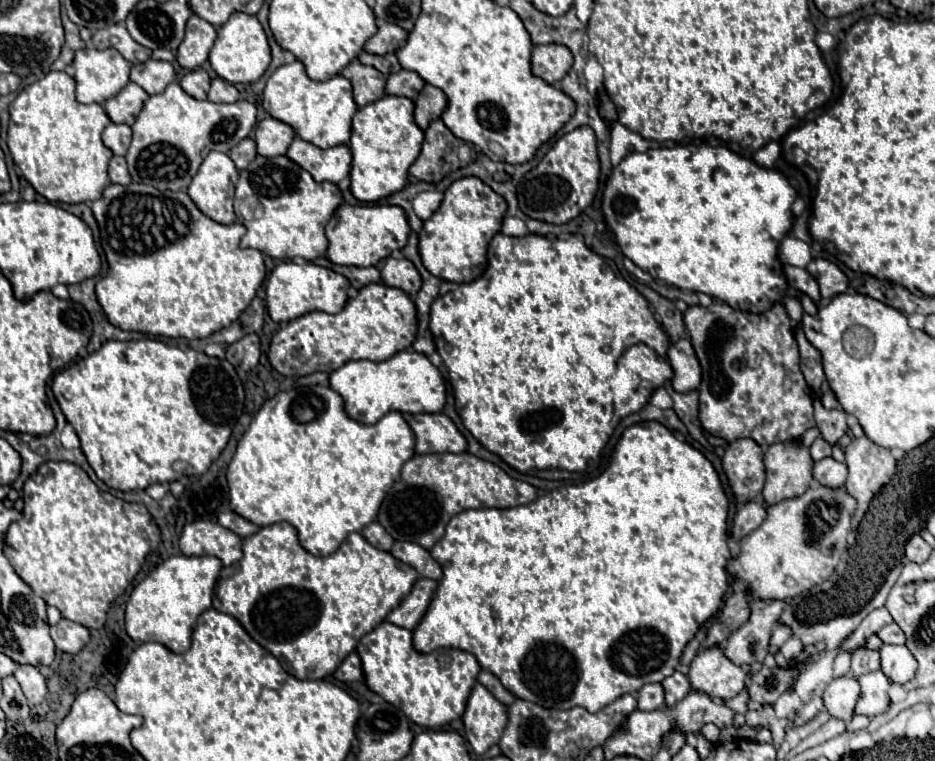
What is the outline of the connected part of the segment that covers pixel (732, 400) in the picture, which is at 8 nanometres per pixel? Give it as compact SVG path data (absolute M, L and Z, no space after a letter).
M719 301L713 303L713 315L711 307L689 305L683 313L683 321L703 367L703 381L699 387L699 419L709 433L727 441L749 437L755 439L761 447L767 447L771 443L799 439L809 427L815 425L813 391L803 379L791 319L781 303L763 315L743 313Z

